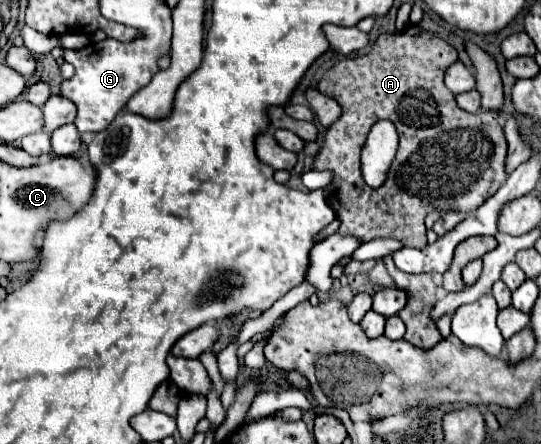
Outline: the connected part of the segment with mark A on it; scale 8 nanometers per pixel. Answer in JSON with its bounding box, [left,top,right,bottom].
[314,29,508,249]

